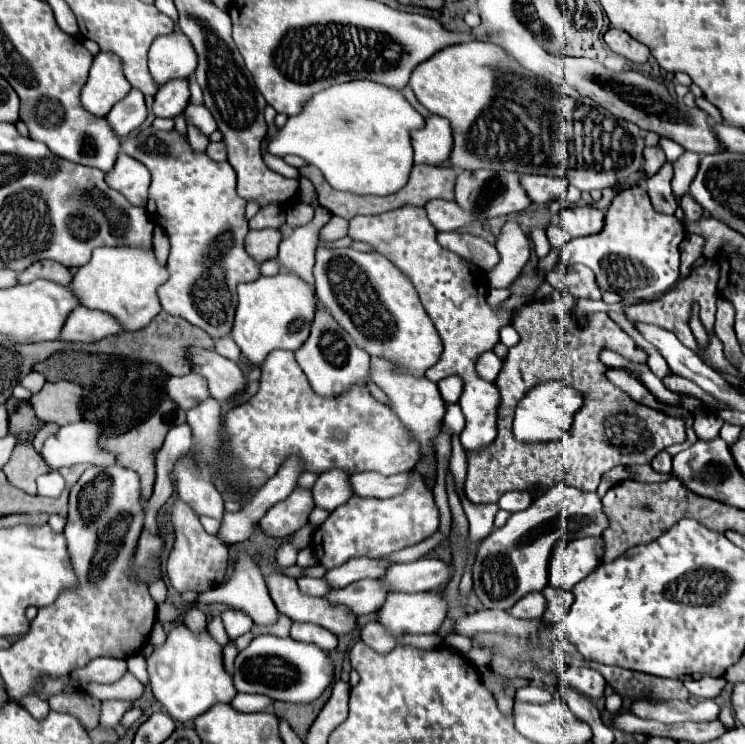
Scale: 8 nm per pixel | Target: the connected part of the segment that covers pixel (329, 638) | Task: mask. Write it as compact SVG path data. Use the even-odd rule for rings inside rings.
M295 622L291 626L291 636L299 642L313 642L313 644L317 644L319 648L323 648L327 652L337 648L337 636L329 630L325 630L323 626L317 626L317 624Z

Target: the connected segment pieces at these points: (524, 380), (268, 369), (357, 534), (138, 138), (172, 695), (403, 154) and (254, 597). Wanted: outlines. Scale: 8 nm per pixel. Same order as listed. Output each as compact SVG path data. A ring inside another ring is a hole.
M533 300L531 304L521 306L517 316L513 318L513 327L520 340L509 348L503 360L503 368L495 378L495 386L501 394L497 408L497 438L479 452L467 452L475 458L475 462L469 462L467 466L465 482L465 494L473 504L497 503L505 492L527 490L535 484L555 486L559 482L565 482L585 492L595 492L603 472L615 466L651 464L657 452L665 450L671 444L681 444L687 438L685 422L681 418L673 418L663 414L661 410L633 402L623 390L617 390L617 386L613 386L609 378L605 378L605 372L609 368L599 358L601 350L593 348L595 344L599 344L601 348L607 334L609 350L621 354L629 362L647 362L647 354L605 312L587 314L585 324L575 320L573 330L569 330L567 334L559 318L547 312L553 312L551 300ZM547 380L565 382L565 386L573 386L583 396L583 406L573 418L573 430L557 442L517 442L513 436L515 408L533 384L541 384Z
M273 350L261 370L259 392L245 404L233 408L223 420L223 450L229 458L227 482L243 496L277 474L283 460L291 454L301 456L305 468L319 474L341 468L349 474L375 470L391 476L409 472L419 462L421 446L413 442L413 436L397 422L389 406L377 402L367 388L353 386L353 390L339 398L321 398L313 394L289 350Z
M413 478L413 484L393 498L355 498L339 506L313 534L312 546L317 547L318 561L325 568L341 566L353 556L381 558L391 552L413 546L429 538L439 528L439 508L433 500L433 492L421 478Z
M145 128L133 136L123 138L121 150L139 162L143 162L151 170L151 188L147 212L149 216L165 228L171 240L171 252L167 260L167 268L171 272L169 280L159 288L159 300L165 312L185 318L193 326L205 330L211 338L225 338L231 334L235 308L237 308L237 284L251 282L261 276L259 262L255 262L245 250L245 236L249 232L249 224L245 218L245 200L235 192L237 176L229 162L215 162L205 152L195 152L187 140L187 136L177 130L157 130Z
M185 624L175 626L163 646L147 658L149 682L155 698L167 708L169 716L179 722L189 722L207 712L217 702L231 702L237 694L233 678L225 672L222 647L209 636L209 632L195 634Z
M353 80L337 86L329 86L317 92L297 116L289 116L287 124L281 128L279 136L271 140L269 152L275 156L295 154L301 156L307 164L317 166L325 180L335 190L347 190L353 194L375 194L387 196L395 194L409 180L409 170L413 168L413 146L411 130L423 128L425 118L405 100L401 90L381 86L379 82Z
M239 556L237 564L235 564L235 572L231 574L231 578L225 584L221 584L221 586L205 592L205 594L199 594L199 598L195 603L198 602L204 604L219 602L227 604L231 608L243 610L253 618L253 622L257 626L271 626L271 624L275 624L279 620L277 606L273 606L273 600L269 598L269 590L265 586L265 578L263 578L259 566L249 556Z

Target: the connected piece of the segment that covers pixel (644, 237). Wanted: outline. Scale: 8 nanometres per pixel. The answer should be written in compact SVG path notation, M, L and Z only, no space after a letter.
M635 186L613 198L605 216L603 232L569 240L561 258L567 264L585 264L591 268L601 290L617 292L627 300L639 300L663 294L677 282L679 244L683 238L683 222L669 214L657 214L647 190L643 186Z

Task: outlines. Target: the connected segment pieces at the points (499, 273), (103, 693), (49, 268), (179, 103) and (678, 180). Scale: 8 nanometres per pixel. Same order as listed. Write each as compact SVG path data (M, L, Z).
M509 220L501 228L495 246L501 254L501 262L497 264L495 270L489 272L489 284L493 288L503 288L509 286L521 274L523 266L531 256L531 242L519 224Z
M127 672L121 680L117 680L115 684L91 684L87 688L87 692L99 700L129 700L135 702L143 696L145 686L131 674Z
M41 260L41 262L31 264L27 270L23 270L19 274L19 284L27 284L27 282L33 282L37 278L47 278L47 280L53 280L53 282L67 286L73 280L73 272L67 266L61 266L59 262Z
M187 78L169 80L165 86L161 86L161 90L155 96L153 114L159 118L175 118L189 104L189 96L191 92Z
M685 152L679 160L673 162L675 176L671 180L671 188L673 188L673 194L677 196L677 200L681 200L681 196L685 196L689 192L689 184L693 182L697 168L699 168L699 160L693 160L693 156L689 156L689 152Z

